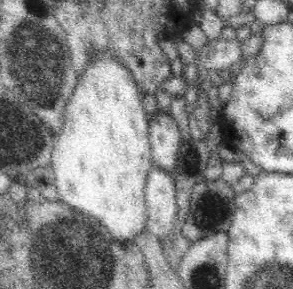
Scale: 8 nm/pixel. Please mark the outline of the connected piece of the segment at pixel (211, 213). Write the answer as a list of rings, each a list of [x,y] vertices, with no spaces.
[[[225,180],[199,182],[192,191],[182,235],[196,242],[218,231],[228,232],[235,211],[235,194]]]

